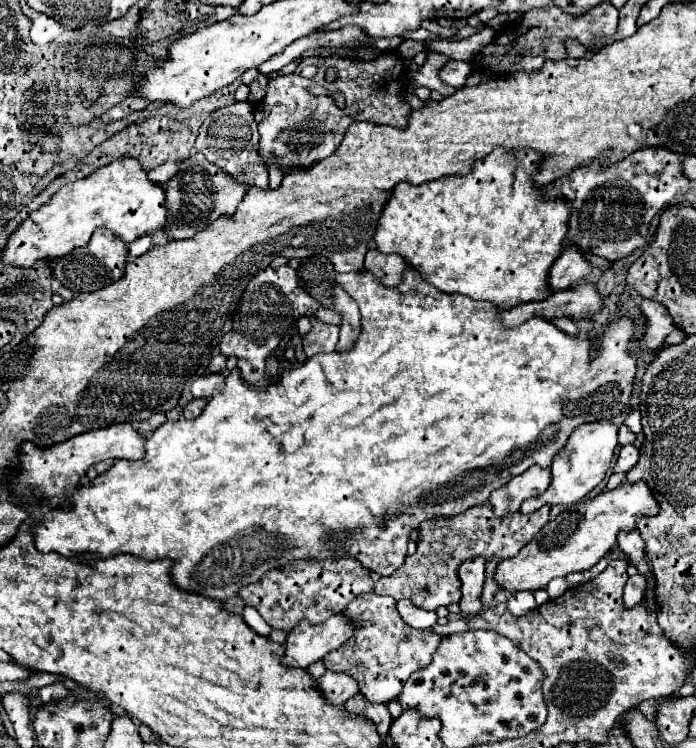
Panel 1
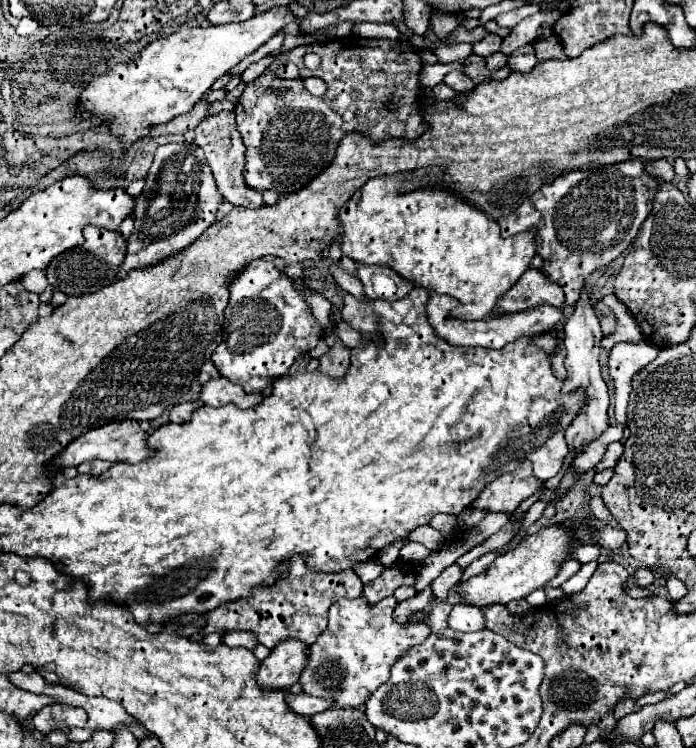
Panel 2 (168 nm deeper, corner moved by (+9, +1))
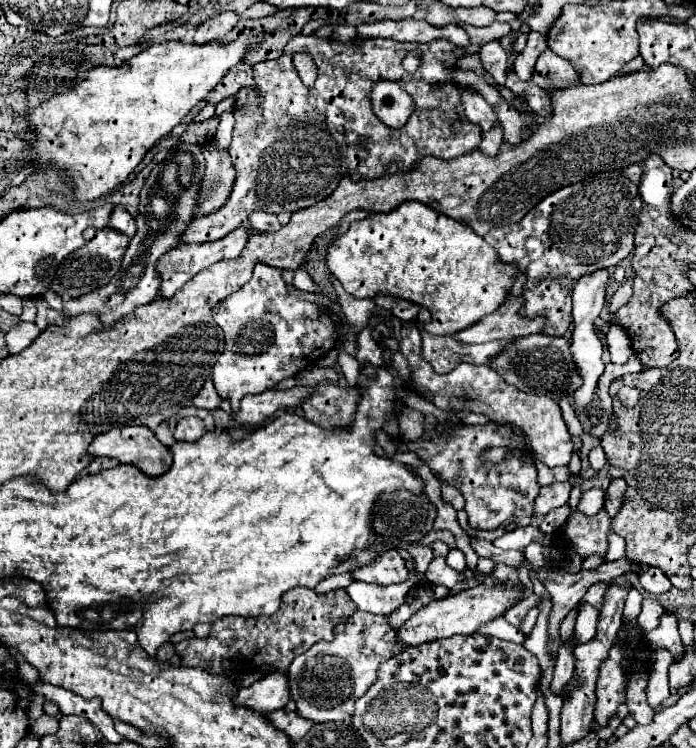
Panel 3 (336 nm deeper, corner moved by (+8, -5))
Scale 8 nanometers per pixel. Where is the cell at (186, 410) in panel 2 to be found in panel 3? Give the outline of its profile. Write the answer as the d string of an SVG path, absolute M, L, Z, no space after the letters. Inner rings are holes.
M181 418L175 426L175 440L187 440L187 442L195 442L195 438L201 438L201 434L205 434L205 424L201 418Z

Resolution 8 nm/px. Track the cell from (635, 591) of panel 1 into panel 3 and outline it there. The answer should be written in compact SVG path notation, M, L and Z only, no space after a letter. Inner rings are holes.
M645 568L639 574L639 582L643 586L645 592L657 596L657 594L665 594L671 590L671 582L669 578L659 570L659 568Z

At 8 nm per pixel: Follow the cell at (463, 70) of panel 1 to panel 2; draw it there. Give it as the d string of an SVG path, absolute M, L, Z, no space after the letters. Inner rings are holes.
M458 70L450 72L450 74L444 78L444 84L450 86L450 88L452 88L454 92L458 92L458 94L466 94L466 92L470 92L470 90L474 88L474 82L472 82L464 72L458 72Z

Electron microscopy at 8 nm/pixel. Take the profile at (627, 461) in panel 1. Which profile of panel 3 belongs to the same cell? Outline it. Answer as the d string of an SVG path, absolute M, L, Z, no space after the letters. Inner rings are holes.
M597 446L597 448L593 448L593 450L589 452L589 464L591 464L591 468L593 468L595 472L599 472L599 470L607 464L607 456L605 456L605 452L603 452L601 446Z

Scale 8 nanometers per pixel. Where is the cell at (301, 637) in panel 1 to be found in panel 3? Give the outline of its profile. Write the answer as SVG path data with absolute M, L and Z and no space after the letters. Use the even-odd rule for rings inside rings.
M271 672L257 680L253 686L241 688L235 696L235 702L241 706L249 706L257 712L273 712L279 708L285 708L285 704L291 700L289 694L289 676L285 672Z

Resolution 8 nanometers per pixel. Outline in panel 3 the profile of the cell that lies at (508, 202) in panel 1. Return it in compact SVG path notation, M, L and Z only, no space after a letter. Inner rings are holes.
M405 202L387 214L373 212L367 218L353 222L349 230L329 246L325 262L329 270L341 280L343 288L355 298L373 298L375 294L385 292L429 308L433 318L425 330L439 336L453 336L473 326L483 316L495 312L507 300L519 274L519 268L515 264L503 262L497 250L489 246L483 236L475 234L473 228L441 212L435 212L421 202Z

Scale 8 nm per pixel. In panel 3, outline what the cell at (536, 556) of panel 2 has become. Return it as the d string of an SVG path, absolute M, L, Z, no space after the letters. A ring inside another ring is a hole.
M495 582L495 584L477 584L473 588L465 588L457 594L451 594L443 600L433 600L429 606L421 608L415 618L409 618L405 626L401 626L399 638L407 646L419 646L437 638L449 638L455 634L473 634L477 632L479 626L503 616L511 606L515 606L523 596L523 586L521 584L507 584Z

